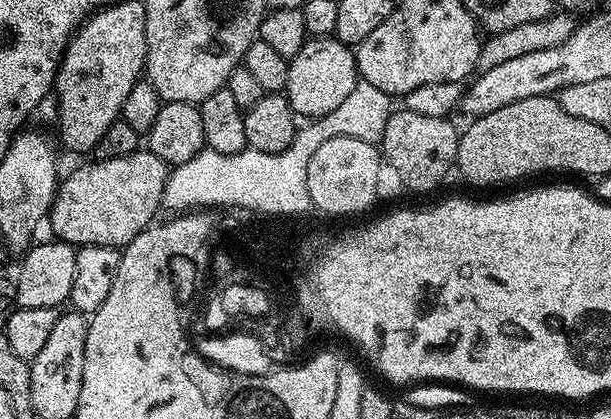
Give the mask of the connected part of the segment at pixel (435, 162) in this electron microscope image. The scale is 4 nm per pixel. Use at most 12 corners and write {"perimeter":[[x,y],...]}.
{"perimeter":[[396,109],[381,154],[411,190],[456,165],[450,117]]}

